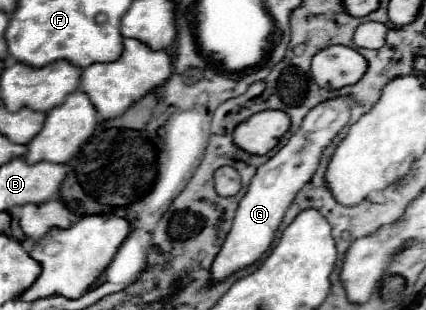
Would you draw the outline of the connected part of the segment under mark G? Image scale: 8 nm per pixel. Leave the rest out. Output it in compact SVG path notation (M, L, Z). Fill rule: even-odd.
M335 97L335 99L323 101L317 107L313 107L305 115L299 131L293 133L289 141L269 161L265 161L257 169L257 175L253 177L245 197L241 199L237 207L231 235L227 235L223 243L223 251L217 255L211 267L211 279L227 279L231 273L255 263L269 249L287 207L291 205L299 189L305 183L309 183L311 177L315 175L323 151L331 145L337 133L349 123L351 101L353 97Z

